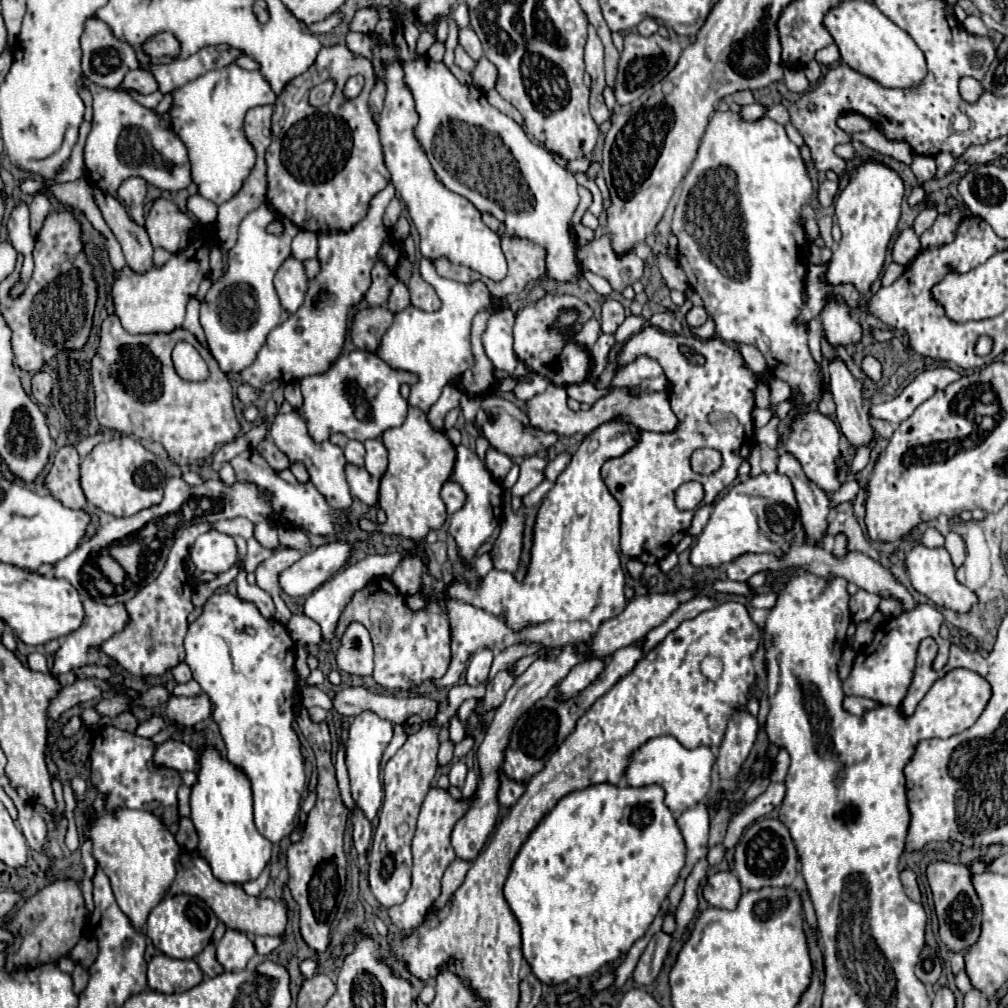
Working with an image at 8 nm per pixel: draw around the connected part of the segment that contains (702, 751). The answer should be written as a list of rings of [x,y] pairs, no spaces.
[[[658,736],[658,738],[648,740],[638,752],[632,754],[630,766],[626,770],[626,778],[628,778],[630,786],[660,784],[666,790],[666,806],[674,814],[680,814],[706,798],[706,794],[712,786],[710,782],[712,782],[714,760],[716,758],[714,758],[712,750],[706,746],[688,750],[672,736]]]

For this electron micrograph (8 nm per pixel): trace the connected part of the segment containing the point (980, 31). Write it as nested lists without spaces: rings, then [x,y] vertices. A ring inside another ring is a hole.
[[[968,16],[966,18],[966,22],[964,22],[964,28],[968,30],[968,32],[972,32],[972,34],[976,34],[976,36],[986,36],[986,26],[984,26],[984,22],[980,20],[980,18],[976,18],[976,16]]]

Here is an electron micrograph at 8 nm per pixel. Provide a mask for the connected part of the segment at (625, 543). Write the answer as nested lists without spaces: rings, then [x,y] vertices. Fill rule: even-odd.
[[[646,326],[624,342],[618,354],[618,368],[634,362],[638,356],[648,356],[662,366],[670,382],[668,398],[672,412],[678,418],[678,426],[666,434],[642,430],[636,448],[630,448],[620,458],[604,462],[602,480],[620,504],[622,554],[644,564],[656,564],[686,536],[694,516],[694,510],[678,510],[672,504],[672,492],[676,492],[682,482],[696,480],[704,486],[706,492],[702,506],[708,506],[724,488],[728,488],[728,484],[736,480],[738,466],[750,456],[750,446],[756,444],[752,422],[756,380],[740,352],[720,338],[686,338],[680,334],[666,334],[656,326]],[[680,344],[688,344],[700,352],[706,358],[704,366],[692,366],[680,352]],[[698,448],[718,450],[724,458],[720,470],[710,476],[692,472],[690,454]]]

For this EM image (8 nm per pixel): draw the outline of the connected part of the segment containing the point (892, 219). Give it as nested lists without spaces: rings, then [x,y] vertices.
[[[866,160],[850,172],[848,186],[838,194],[834,202],[834,216],[842,230],[842,240],[828,262],[828,284],[850,282],[860,290],[860,294],[866,294],[870,290],[870,284],[878,278],[882,270],[888,242],[900,218],[902,200],[904,180],[890,166],[876,160]]]

